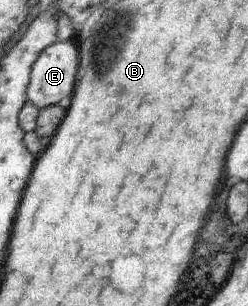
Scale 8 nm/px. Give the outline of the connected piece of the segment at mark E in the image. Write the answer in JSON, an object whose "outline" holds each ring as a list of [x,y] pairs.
{"outline":[[[68,39],[47,47],[32,67],[32,79],[28,87],[28,101],[41,110],[59,105],[65,97],[72,97],[80,67],[80,48]]]}

